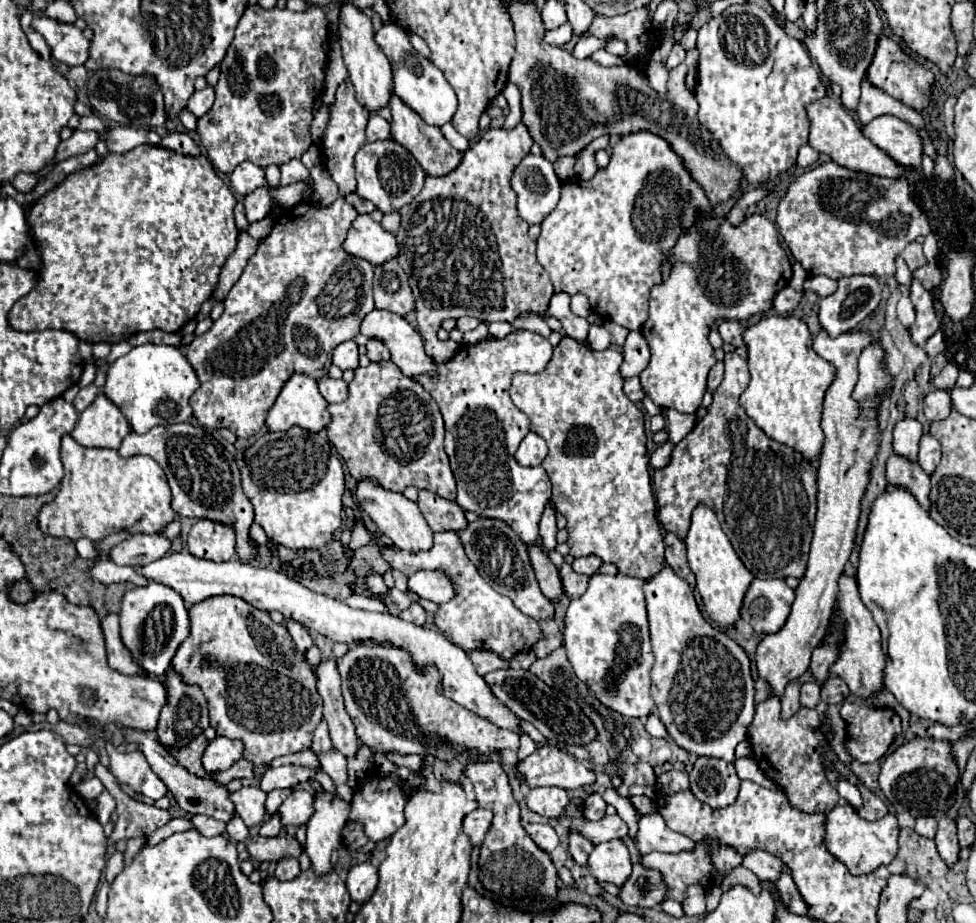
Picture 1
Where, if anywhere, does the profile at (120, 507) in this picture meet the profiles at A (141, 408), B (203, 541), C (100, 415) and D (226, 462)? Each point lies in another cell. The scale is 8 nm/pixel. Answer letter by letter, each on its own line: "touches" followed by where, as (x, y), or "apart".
A: apart
B: apart
C: touches (90, 447)
D: touches (163, 472)

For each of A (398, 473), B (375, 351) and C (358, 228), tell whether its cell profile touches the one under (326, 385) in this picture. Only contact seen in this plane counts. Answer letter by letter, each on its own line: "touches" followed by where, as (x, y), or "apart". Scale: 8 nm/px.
A: touches (345, 399)
B: apart
C: apart

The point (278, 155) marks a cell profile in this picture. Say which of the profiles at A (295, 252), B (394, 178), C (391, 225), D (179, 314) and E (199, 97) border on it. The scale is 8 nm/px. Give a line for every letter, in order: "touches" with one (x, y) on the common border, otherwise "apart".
A: apart
B: apart
C: apart
D: touches (210, 161)
E: touches (211, 105)

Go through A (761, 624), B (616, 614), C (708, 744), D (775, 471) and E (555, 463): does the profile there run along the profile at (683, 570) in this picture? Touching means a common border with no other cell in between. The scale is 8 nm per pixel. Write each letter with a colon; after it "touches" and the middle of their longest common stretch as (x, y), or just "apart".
A: apart
B: apart
C: touches (678, 574)
D: touches (674, 534)
E: touches (664, 546)

